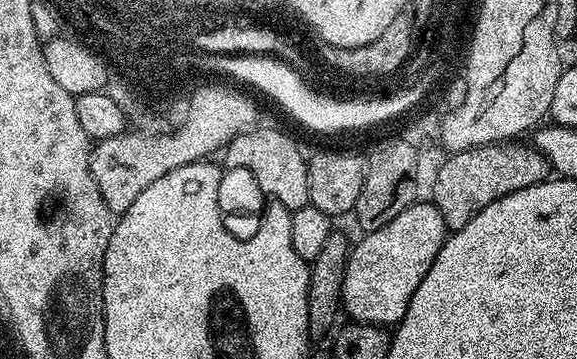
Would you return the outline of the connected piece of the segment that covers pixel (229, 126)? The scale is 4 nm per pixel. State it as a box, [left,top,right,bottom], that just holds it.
[91,86,256,214]

